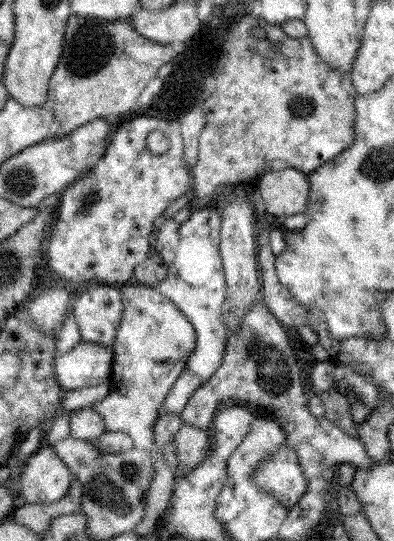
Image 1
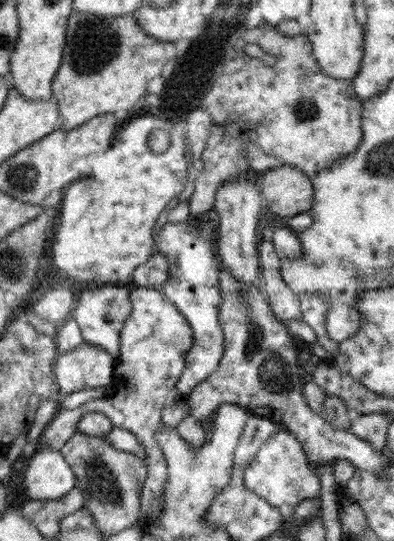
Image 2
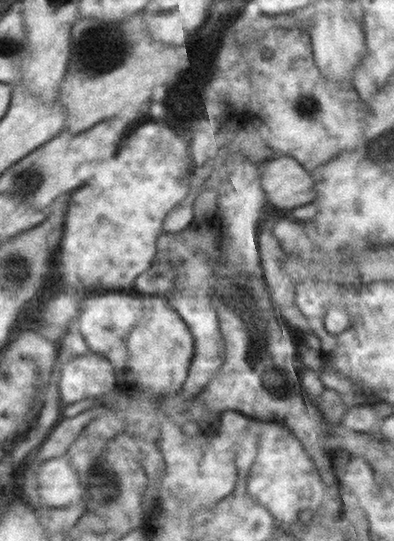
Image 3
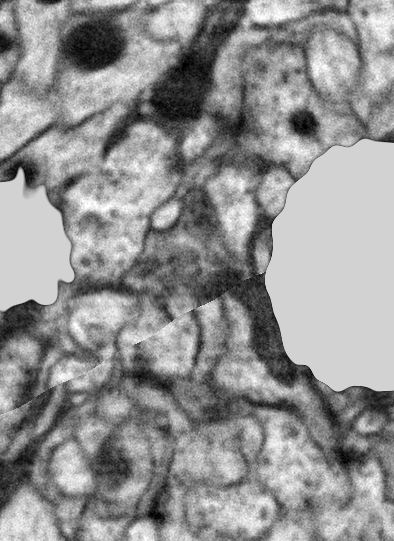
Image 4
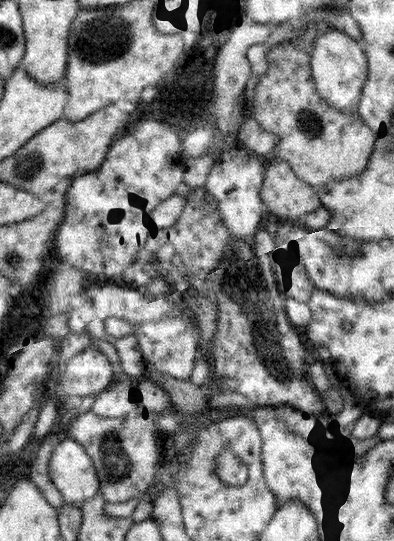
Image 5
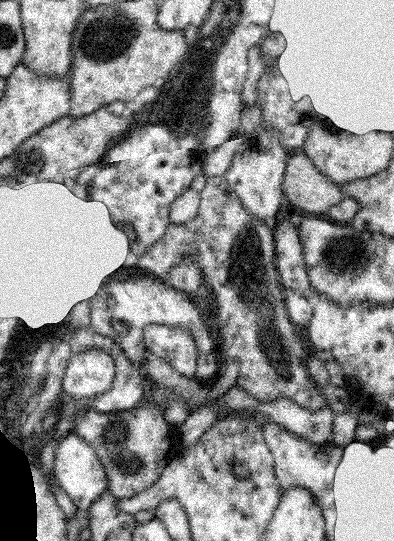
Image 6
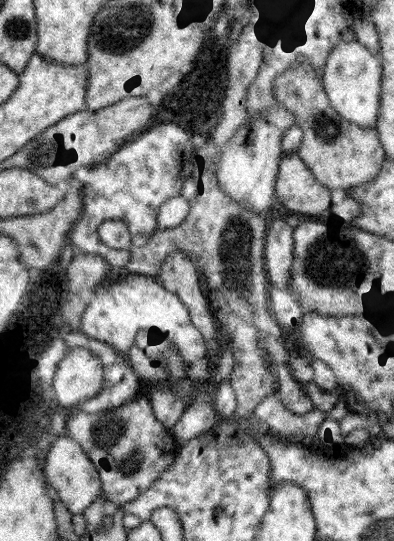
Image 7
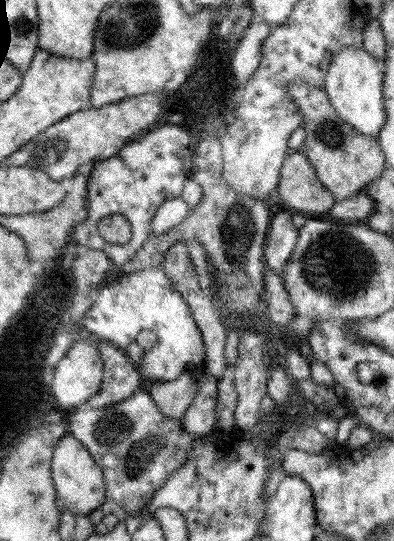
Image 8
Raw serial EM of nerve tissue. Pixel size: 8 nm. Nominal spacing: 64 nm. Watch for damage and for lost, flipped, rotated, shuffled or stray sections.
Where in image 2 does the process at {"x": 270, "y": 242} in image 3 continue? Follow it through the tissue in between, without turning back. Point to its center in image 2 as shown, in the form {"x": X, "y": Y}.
{"x": 285, "y": 303}

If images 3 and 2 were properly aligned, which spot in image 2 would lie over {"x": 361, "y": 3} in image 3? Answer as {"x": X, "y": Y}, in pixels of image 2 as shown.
{"x": 363, "y": 11}

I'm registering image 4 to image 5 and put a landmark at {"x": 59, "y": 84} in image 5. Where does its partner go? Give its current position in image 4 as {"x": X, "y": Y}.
{"x": 57, "y": 86}

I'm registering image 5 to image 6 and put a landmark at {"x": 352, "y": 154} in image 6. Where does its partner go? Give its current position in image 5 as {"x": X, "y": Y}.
{"x": 333, "y": 161}

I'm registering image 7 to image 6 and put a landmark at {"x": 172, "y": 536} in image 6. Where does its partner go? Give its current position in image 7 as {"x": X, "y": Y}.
{"x": 161, "y": 540}

